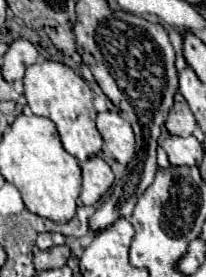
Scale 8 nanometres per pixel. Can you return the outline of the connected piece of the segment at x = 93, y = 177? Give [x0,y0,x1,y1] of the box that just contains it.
[80,157,114,205]

